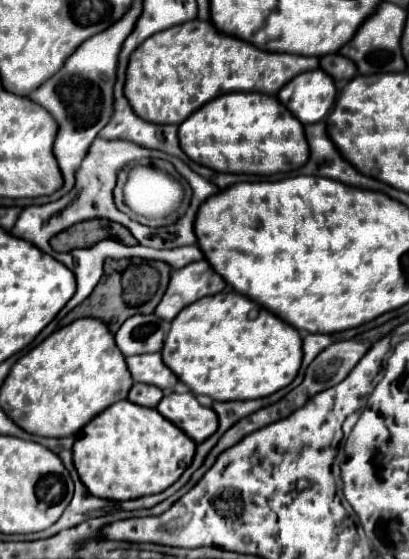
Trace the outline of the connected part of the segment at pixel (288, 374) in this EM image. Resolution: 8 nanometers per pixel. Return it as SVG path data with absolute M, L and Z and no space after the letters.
M219 292L213 296L205 296L181 310L181 314L173 320L171 332L165 338L161 356L163 362L175 372L175 376L185 382L195 394L205 394L221 402L253 400L269 396L293 382L303 358L301 344L303 342L299 330L289 326L269 308L239 292Z

